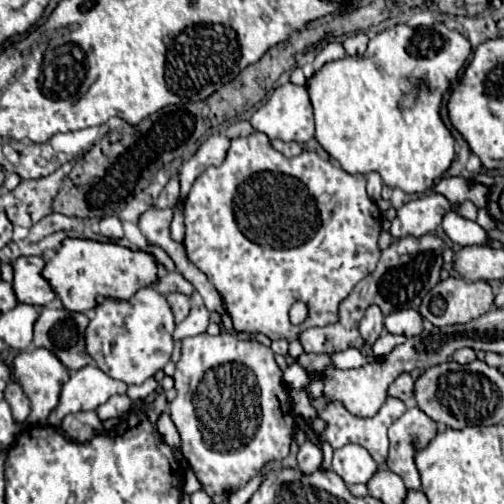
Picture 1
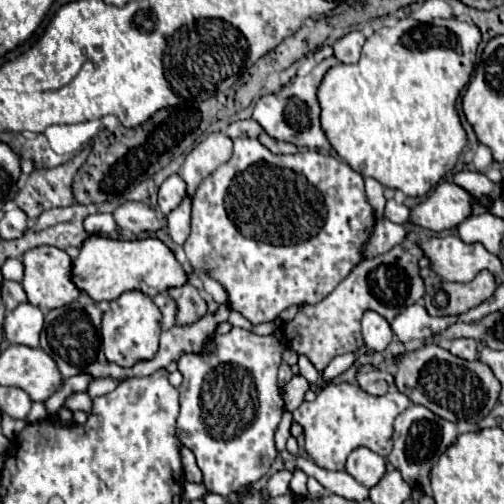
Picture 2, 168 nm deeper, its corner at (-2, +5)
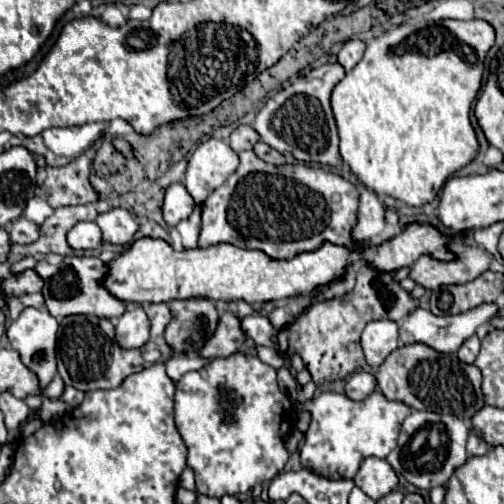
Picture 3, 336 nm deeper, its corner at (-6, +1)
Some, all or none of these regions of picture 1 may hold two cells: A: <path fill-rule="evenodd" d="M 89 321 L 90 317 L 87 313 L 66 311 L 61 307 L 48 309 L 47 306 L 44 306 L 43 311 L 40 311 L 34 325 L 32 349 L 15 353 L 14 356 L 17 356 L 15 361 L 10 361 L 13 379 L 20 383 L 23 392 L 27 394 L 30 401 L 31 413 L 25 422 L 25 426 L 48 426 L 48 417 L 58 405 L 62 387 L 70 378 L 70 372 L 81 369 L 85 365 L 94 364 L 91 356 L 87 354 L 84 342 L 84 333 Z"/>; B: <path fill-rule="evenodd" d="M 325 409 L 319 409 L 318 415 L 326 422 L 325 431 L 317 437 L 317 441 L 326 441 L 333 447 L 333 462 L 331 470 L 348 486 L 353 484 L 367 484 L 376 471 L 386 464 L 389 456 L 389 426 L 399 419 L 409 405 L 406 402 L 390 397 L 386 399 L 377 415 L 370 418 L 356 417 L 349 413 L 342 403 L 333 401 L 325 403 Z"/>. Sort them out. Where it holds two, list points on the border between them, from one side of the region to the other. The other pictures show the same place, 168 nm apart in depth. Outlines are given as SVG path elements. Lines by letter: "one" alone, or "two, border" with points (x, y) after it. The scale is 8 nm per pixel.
A: two, border (33, 347), (43, 346), (48, 348), (70, 371)
B: two, border (335, 450), (347, 443), (356, 443), (370, 455), (379, 467)

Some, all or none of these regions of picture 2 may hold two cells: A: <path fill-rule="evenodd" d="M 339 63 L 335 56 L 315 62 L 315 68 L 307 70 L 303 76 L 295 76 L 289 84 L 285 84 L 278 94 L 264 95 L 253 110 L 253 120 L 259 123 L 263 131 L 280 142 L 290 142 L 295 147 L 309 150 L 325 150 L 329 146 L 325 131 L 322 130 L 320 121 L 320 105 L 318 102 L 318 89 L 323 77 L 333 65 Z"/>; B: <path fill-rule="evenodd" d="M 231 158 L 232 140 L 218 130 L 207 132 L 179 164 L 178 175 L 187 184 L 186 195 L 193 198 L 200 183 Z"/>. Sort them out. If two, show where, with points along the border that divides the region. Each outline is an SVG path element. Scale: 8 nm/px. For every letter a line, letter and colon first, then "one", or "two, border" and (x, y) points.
A: one
B: one

